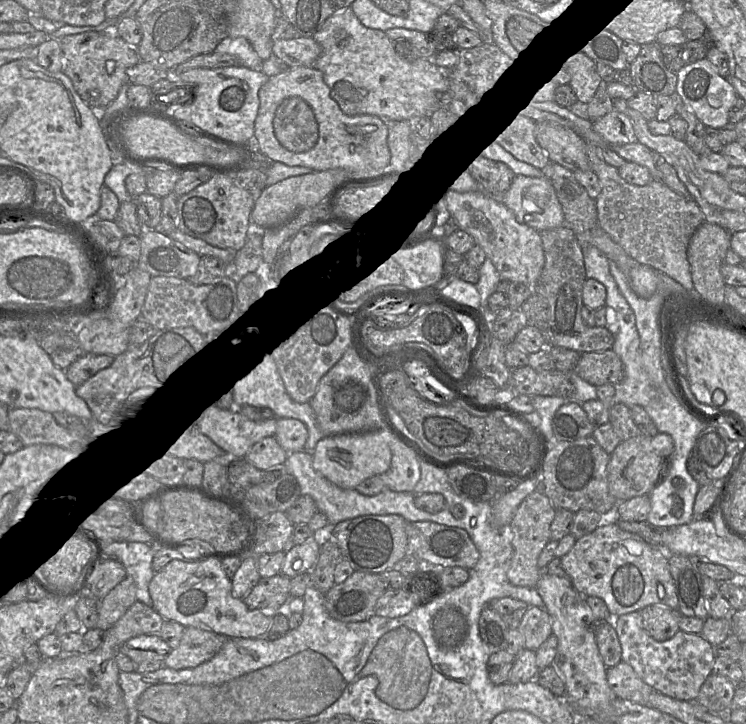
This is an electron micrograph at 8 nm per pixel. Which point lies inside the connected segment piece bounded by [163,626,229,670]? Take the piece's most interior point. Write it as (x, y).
(197, 645)

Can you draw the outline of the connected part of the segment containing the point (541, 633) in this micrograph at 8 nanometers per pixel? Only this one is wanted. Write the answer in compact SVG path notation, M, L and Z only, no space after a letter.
M528 607L518 627L525 639L525 647L536 651L553 633L551 619L544 608Z

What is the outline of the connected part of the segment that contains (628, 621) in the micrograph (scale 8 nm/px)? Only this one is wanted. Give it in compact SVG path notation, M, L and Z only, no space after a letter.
M641 611L614 617L613 622L622 648L622 661L631 665L646 684L677 700L696 700L702 684L713 671L715 647L701 634L681 630L671 639L658 642L643 628Z

